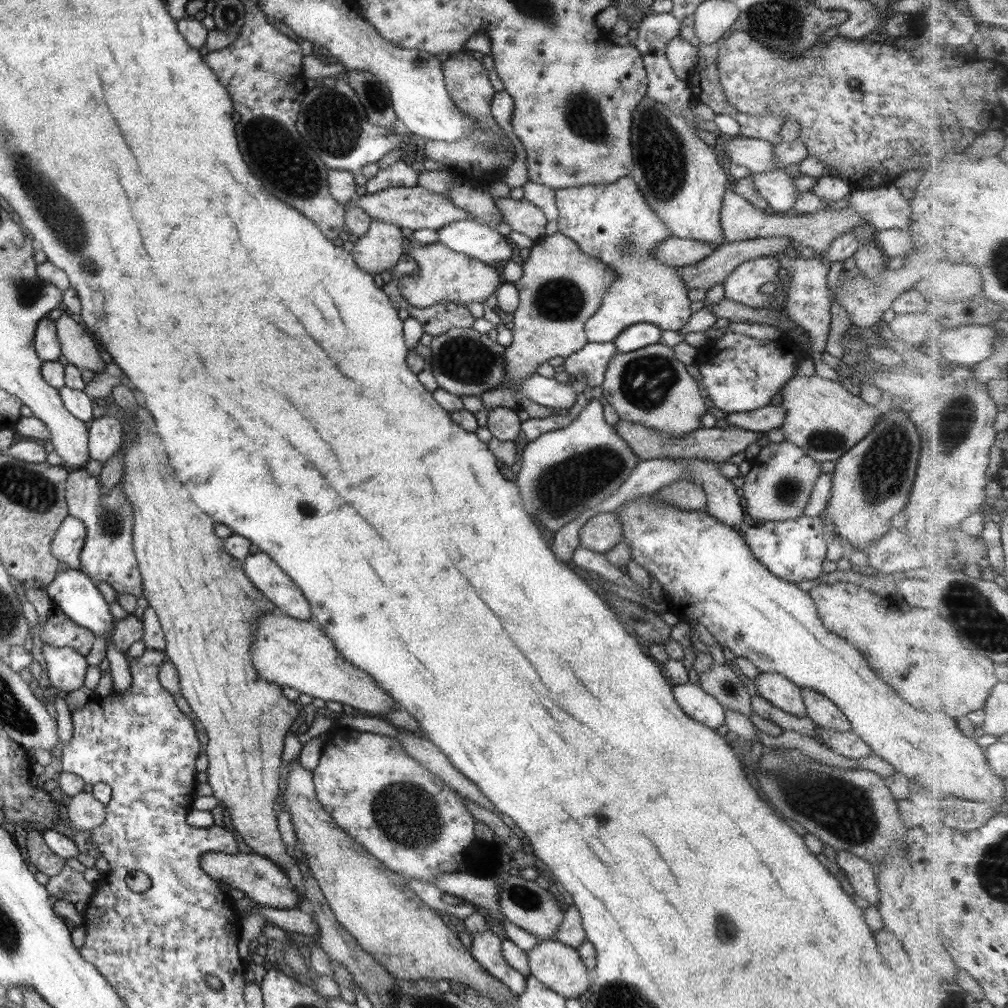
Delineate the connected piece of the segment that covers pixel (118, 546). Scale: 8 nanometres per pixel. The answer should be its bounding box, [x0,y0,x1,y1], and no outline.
[66,468,143,596]

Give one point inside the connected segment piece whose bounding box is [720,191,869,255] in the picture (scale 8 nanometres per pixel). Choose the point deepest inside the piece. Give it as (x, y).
(814, 232)

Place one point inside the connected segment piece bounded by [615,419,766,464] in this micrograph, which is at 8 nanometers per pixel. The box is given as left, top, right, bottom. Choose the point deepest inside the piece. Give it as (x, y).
(713, 444)

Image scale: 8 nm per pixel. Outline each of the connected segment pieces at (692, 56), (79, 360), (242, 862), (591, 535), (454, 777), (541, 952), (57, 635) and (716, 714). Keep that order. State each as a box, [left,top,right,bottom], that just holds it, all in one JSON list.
[[666,35,698,81],[55,311,107,374],[200,852,299,910],[580,512,623,554],[396,731,502,815],[527,938,592,1000],[40,604,95,656],[671,681,725,729]]

